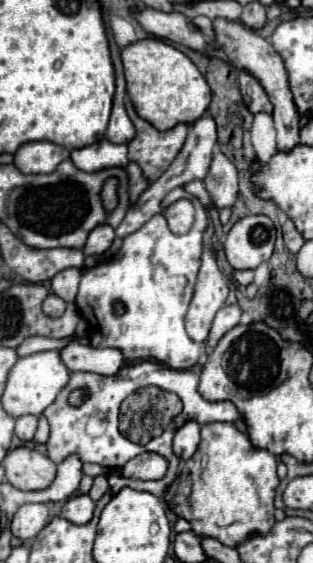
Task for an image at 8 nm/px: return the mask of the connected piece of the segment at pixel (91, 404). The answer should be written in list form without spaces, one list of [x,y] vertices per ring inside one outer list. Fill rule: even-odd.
[[[140,360],[134,365],[128,365],[124,367],[118,375],[114,377],[102,377],[102,375],[96,375],[96,373],[72,373],[70,375],[70,383],[66,385],[66,389],[62,389],[62,393],[58,395],[58,401],[54,401],[54,405],[50,405],[50,409],[46,409],[44,417],[48,419],[50,423],[50,439],[46,443],[46,451],[48,451],[48,457],[50,461],[54,461],[56,465],[62,463],[66,457],[70,455],[78,455],[80,461],[86,461],[86,463],[98,463],[102,467],[108,469],[108,483],[110,483],[110,489],[112,493],[116,495],[122,487],[132,487],[132,489],[138,489],[138,491],[148,491],[148,493],[154,493],[156,497],[162,497],[164,489],[176,479],[178,475],[178,463],[180,459],[176,457],[172,450],[172,437],[174,437],[174,431],[186,423],[186,421],[196,421],[196,423],[214,423],[214,422],[235,422],[240,418],[240,414],[236,411],[236,407],[230,403],[230,401],[224,401],[224,403],[212,403],[212,401],[206,401],[198,389],[196,384],[199,383],[199,377],[192,370],[176,370],[168,369],[164,367],[162,363],[158,363],[156,360]],[[144,385],[156,385],[164,391],[172,391],[180,397],[184,409],[182,413],[174,419],[174,423],[170,423],[170,427],[166,429],[166,433],[162,433],[160,437],[152,439],[148,445],[136,445],[132,441],[128,441],[126,437],[120,435],[118,431],[118,409],[120,409],[120,403],[130,395],[134,393],[136,389],[144,387]],[[74,389],[84,389],[86,391],[86,399],[82,401],[82,405],[70,405],[68,403],[68,395],[74,391]],[[144,451],[156,451],[160,455],[164,455],[170,463],[170,469],[166,473],[164,479],[160,481],[132,481],[132,479],[124,479],[122,477],[122,467],[134,457],[134,455],[140,455]]]

